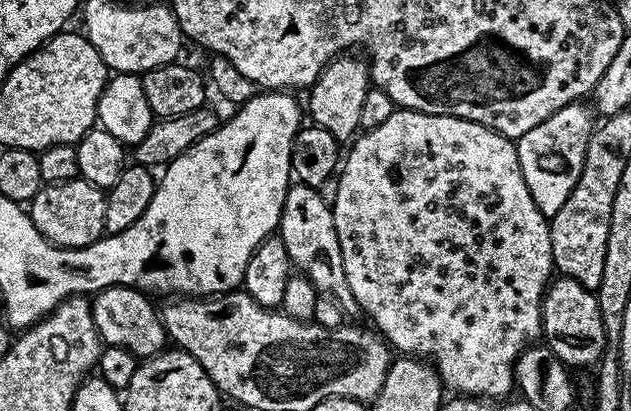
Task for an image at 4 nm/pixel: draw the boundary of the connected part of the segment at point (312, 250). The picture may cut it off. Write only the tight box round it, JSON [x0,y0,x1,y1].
[277,182,363,317]

